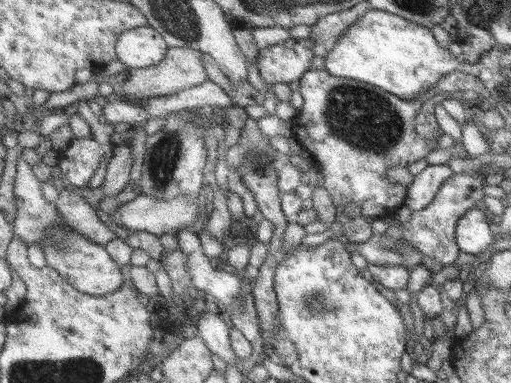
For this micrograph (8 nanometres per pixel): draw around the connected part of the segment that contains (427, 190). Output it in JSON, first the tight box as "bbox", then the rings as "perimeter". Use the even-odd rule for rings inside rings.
{"bbox":[404,166,452,212],"perimeter":[[[449,166],[426,167],[408,186],[404,206],[413,212],[423,210],[434,199],[443,182],[452,174]]]}

